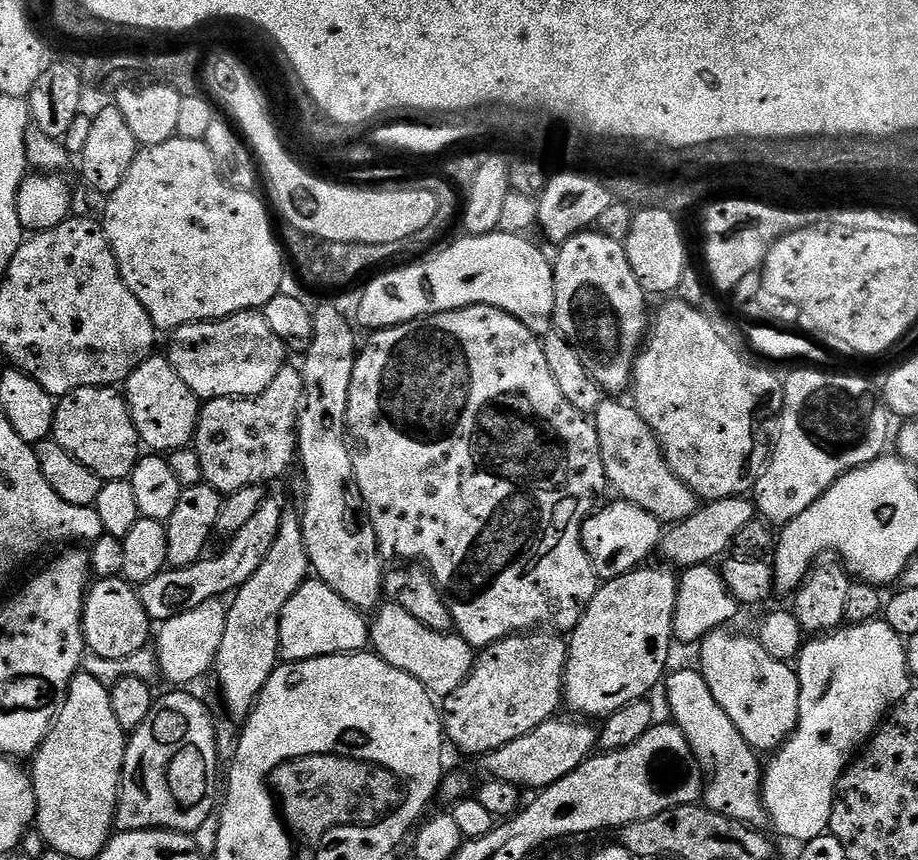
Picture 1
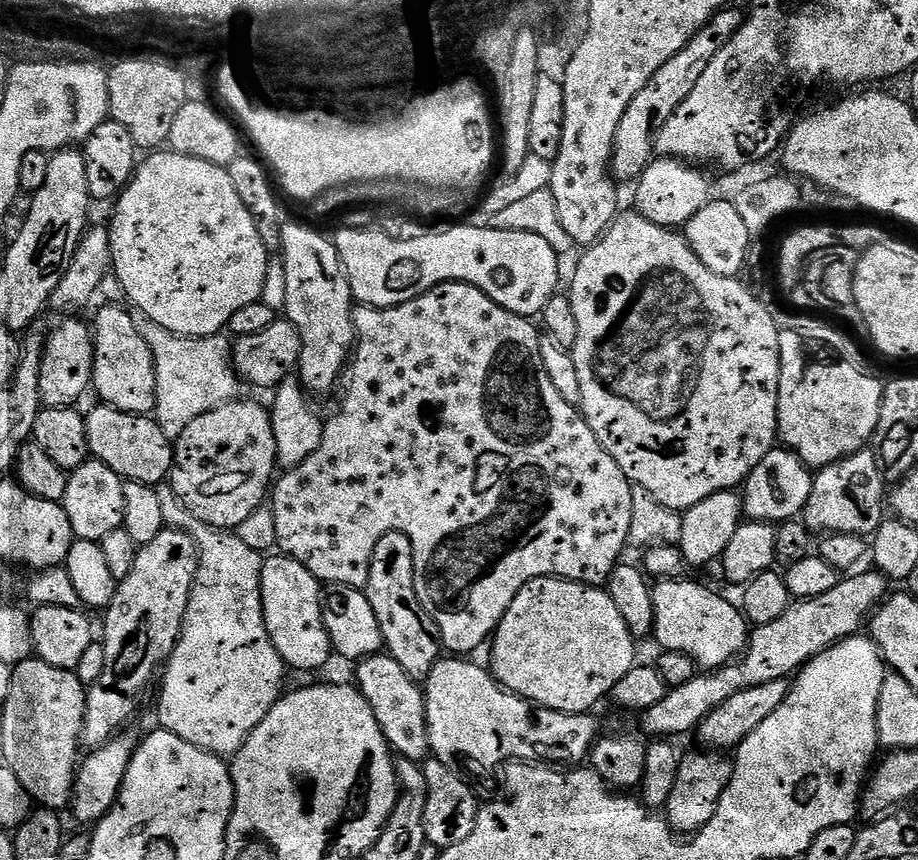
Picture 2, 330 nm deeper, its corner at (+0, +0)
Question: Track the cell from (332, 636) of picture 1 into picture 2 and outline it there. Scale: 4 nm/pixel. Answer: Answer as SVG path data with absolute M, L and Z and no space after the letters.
M283 554L269 555L262 566L260 593L266 630L274 642L274 650L278 650L289 669L316 672L328 659L333 659L330 634L324 625L322 584L306 566Z

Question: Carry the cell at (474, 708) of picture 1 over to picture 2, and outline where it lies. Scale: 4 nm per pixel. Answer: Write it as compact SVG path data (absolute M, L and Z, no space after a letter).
M539 576L526 582L522 590L510 602L510 610L500 619L490 640L492 648L491 675L500 687L521 696L533 705L558 710L566 714L591 713L600 699L611 697L614 686L632 668L637 667L637 637L626 626L614 598L604 588L591 588L573 580L561 580L559 576Z

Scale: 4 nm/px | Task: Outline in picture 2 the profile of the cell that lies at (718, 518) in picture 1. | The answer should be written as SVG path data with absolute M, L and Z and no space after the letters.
M777 446L754 466L742 485L744 516L752 522L763 522L773 526L786 520L795 520L801 515L812 493L812 477L808 465L796 457L796 453Z

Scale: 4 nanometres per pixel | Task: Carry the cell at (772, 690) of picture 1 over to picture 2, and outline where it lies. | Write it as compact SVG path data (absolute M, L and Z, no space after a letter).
M689 578L659 581L652 589L654 640L666 652L681 652L695 662L697 669L715 670L733 663L748 646L750 625L744 613L724 596Z

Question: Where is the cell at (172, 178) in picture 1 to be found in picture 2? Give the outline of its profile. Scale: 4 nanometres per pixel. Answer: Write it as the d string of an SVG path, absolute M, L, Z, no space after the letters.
M156 150L139 161L136 172L132 175L132 181L127 188L120 193L115 201L116 209L112 212L112 224L107 225L110 234L110 254L112 255L112 272L114 280L120 283L122 291L128 295L128 300L137 309L139 315L150 318L150 322L158 322L166 330L170 330L175 336L219 336L225 331L234 318L234 313L242 310L242 306L250 306L254 301L261 299L265 294L264 283L268 280L268 256L270 250L264 245L264 239L260 237L260 231L256 225L256 219L246 210L242 198L238 198L238 190L234 190L234 182L230 178L227 167L223 164L211 164L202 158L190 158L186 154L178 154L171 150Z

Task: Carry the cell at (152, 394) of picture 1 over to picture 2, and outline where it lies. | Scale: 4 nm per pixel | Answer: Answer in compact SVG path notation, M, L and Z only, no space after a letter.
M108 304L96 312L96 321L91 321L92 333L92 383L100 395L99 399L111 408L129 412L135 416L147 416L156 410L156 363L152 357L150 346L138 334L135 317L130 315L116 304Z

